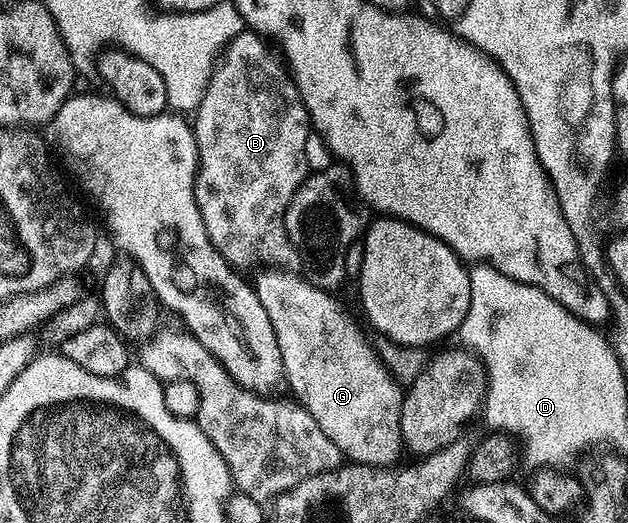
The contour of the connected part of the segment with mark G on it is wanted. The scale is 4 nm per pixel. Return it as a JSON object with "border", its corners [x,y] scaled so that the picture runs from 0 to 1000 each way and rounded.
{"border":[[[425,509],[414,514],[416,520],[403,533],[406,560],[416,576],[430,616],[435,621],[435,635],[441,644],[441,658],[447,669],[452,728],[459,732],[471,767],[476,767],[498,793],[511,822],[529,839],[530,849],[540,857],[548,874],[568,887],[594,889],[597,893],[618,893],[627,889],[634,880],[635,864],[640,866],[640,841],[637,837],[637,776],[642,769],[640,740],[623,725],[613,698],[604,688],[596,663],[584,658],[575,642],[570,627],[559,616],[557,608],[546,600],[529,566],[519,553],[498,549],[497,543],[478,522],[465,514],[447,514],[436,509]]]}

